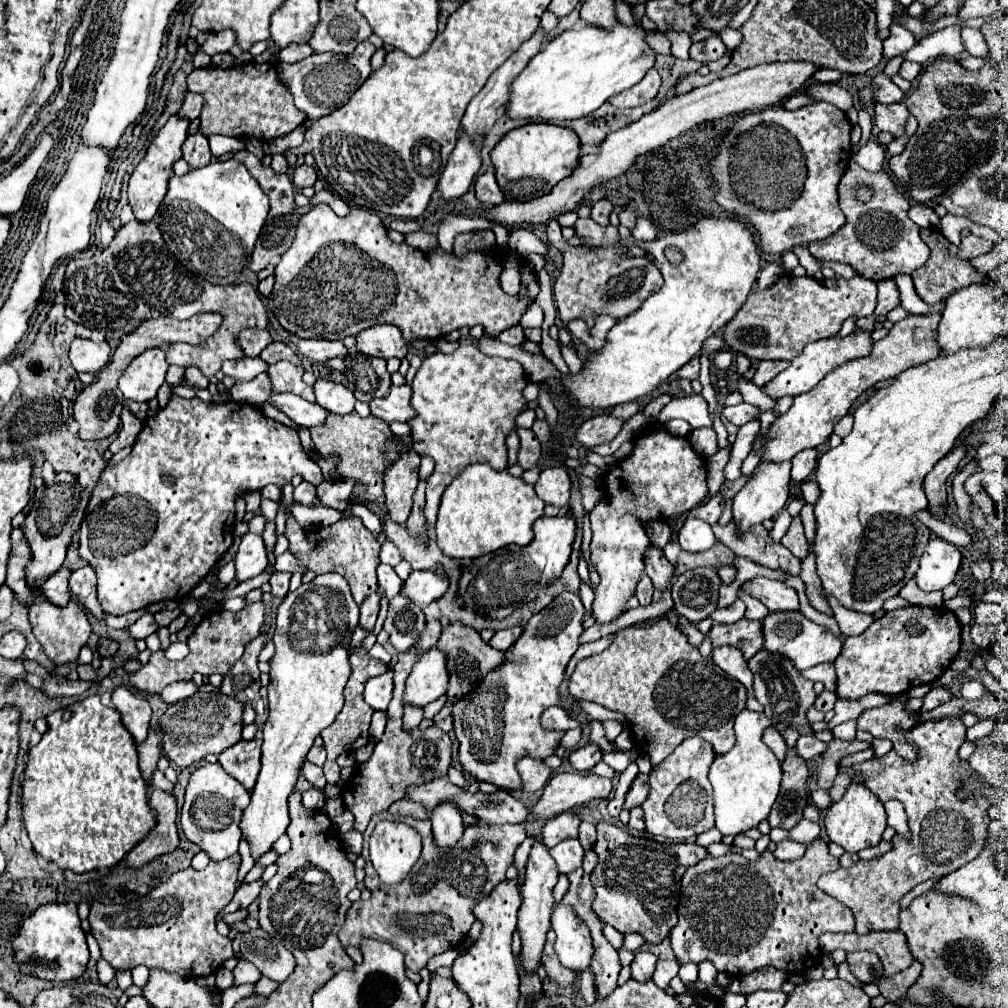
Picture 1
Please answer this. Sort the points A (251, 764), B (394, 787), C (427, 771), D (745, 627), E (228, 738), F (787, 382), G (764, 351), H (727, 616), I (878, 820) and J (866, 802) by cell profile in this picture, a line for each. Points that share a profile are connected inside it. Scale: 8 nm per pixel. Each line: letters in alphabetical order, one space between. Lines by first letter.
A
B C
D
E
F
G
H
I J

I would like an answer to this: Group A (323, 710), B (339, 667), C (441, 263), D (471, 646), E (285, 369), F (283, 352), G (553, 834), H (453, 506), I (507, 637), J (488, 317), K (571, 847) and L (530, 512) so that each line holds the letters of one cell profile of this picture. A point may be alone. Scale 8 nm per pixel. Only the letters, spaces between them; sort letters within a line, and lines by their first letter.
A B
C J
D
E
F
G
H L
I
K

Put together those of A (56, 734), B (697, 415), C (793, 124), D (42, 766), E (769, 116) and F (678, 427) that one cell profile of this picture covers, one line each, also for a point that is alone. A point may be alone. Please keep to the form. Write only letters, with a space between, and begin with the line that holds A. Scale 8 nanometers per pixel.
A D
B
C E
F

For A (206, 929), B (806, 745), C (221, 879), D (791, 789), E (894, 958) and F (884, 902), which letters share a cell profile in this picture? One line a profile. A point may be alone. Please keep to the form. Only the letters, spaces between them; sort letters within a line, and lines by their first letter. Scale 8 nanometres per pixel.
A C
B
D
E
F

